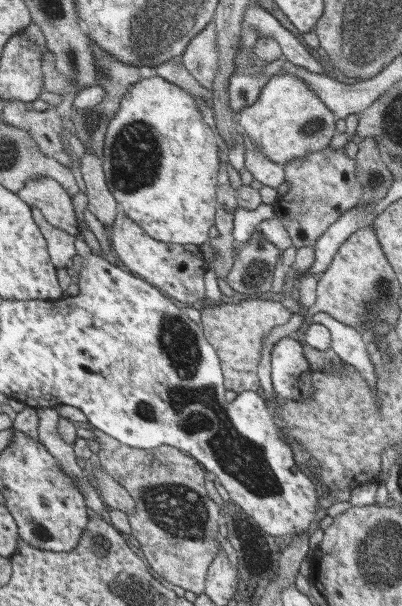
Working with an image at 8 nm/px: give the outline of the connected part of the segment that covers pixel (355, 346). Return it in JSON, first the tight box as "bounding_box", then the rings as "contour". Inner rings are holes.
{"bounding_box":[311,313,377,386],"contour":[[[316,313],[312,315],[311,320],[312,323],[321,324],[329,330],[331,340],[329,348],[336,356],[360,372],[364,380],[374,386],[377,378],[368,353],[364,349],[361,334],[354,327],[346,326],[326,313]]]}

